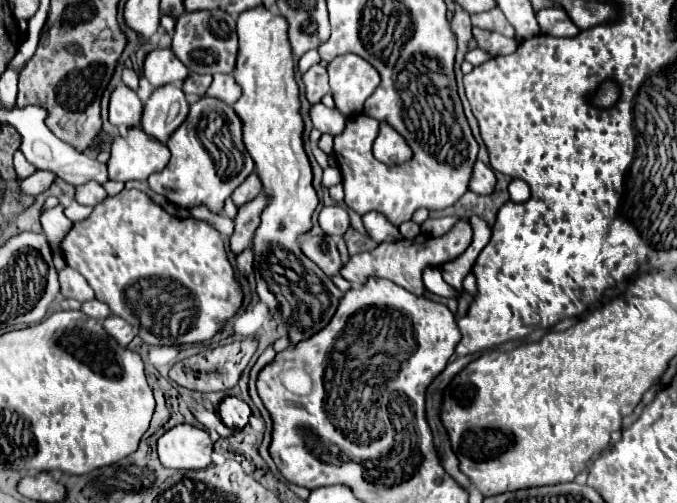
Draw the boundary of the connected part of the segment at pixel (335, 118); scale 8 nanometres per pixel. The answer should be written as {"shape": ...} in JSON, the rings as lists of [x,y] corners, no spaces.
{"shape":[[[322,103],[312,105],[310,117],[312,117],[312,123],[316,129],[320,129],[322,133],[330,133],[334,137],[344,131],[346,121],[348,121],[348,117],[342,115],[338,109],[328,109]]]}

